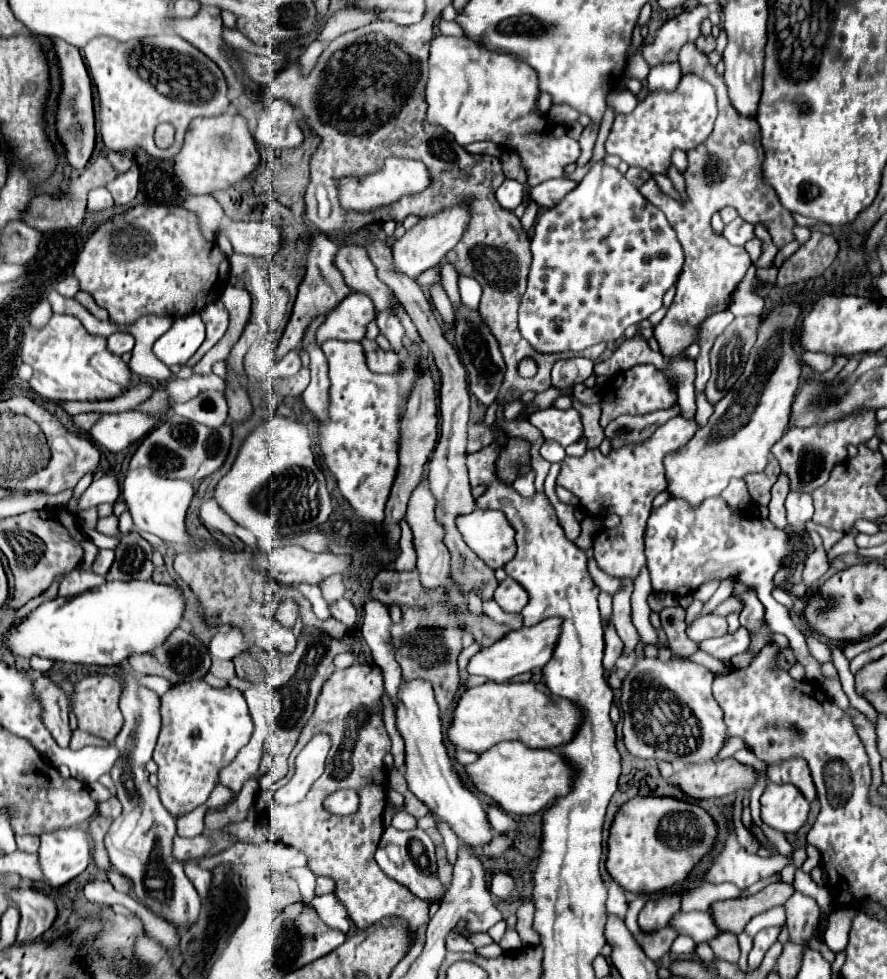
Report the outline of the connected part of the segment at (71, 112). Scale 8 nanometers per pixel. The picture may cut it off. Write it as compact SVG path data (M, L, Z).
M55 39L55 51L61 65L61 79L63 79L63 93L59 99L59 113L57 113L57 133L67 149L67 159L73 169L83 169L89 161L93 147L95 147L95 113L93 113L93 95L91 95L91 79L87 67L81 59L77 47L67 45L65 41Z

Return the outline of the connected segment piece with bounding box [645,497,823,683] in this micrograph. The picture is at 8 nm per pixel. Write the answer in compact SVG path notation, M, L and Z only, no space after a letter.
M709 497L703 505L687 505L687 501L671 499L651 511L645 529L645 557L653 591L685 597L693 595L697 587L709 579L737 575L741 583L757 589L769 629L783 633L789 639L795 659L805 665L805 679L821 683L823 675L819 671L819 661L815 661L807 651L799 625L789 617L787 609L771 597L771 591L775 589L773 577L791 549L795 549L795 541L789 533L773 527L769 519L751 519L747 513L735 513L721 497Z

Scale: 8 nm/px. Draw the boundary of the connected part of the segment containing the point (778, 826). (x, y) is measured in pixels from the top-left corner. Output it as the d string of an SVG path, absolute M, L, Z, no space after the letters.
M767 783L761 795L761 819L775 831L795 833L809 815L809 801L795 785Z

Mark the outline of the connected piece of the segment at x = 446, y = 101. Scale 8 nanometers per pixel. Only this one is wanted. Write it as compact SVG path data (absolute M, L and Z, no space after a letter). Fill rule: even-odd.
M439 35L431 41L429 53L429 81L427 81L427 121L447 129L459 145L475 141L491 141L499 147L509 147L519 153L523 169L527 173L527 185L535 187L547 179L559 179L565 175L565 165L575 163L579 157L579 143L573 141L565 127L559 123L533 121L533 115L543 115L537 107L539 99L539 77L535 69L513 55L491 51L465 37L445 37Z

